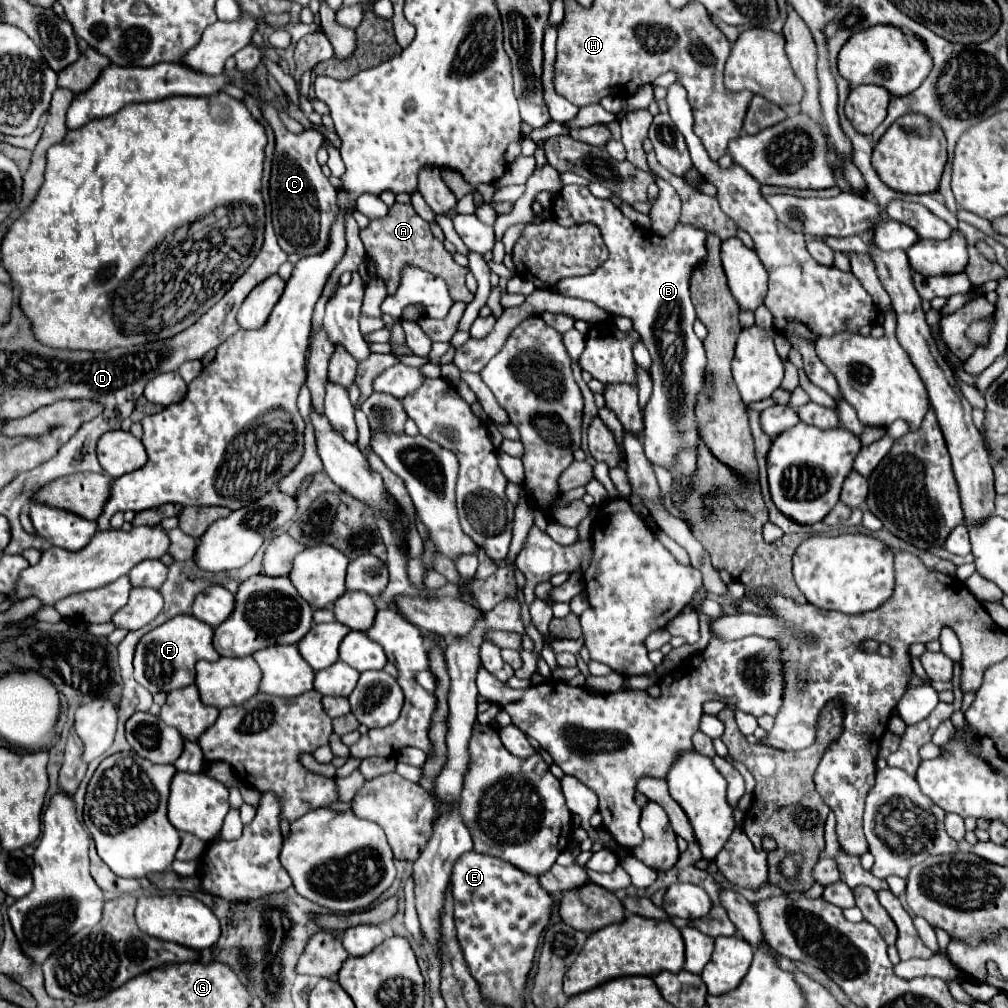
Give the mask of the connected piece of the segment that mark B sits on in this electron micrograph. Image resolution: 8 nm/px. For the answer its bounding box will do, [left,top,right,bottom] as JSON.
[553,186,707,502]

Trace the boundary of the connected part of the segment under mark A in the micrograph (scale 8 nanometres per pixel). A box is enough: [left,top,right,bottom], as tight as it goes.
[361,204,473,302]

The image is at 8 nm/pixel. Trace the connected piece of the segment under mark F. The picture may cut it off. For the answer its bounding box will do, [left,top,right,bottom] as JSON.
[135,614,219,692]

